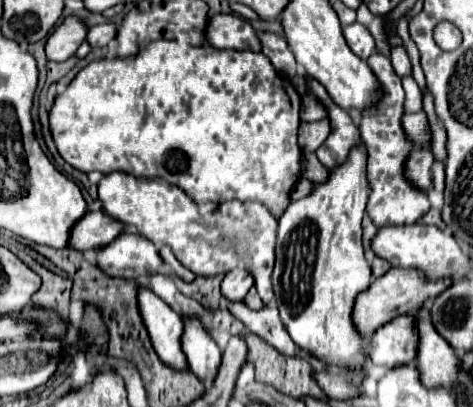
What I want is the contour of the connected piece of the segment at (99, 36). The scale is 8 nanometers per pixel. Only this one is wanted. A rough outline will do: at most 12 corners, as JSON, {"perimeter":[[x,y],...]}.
{"perimeter":[[108,22],[90,28],[88,42],[106,46],[118,34],[118,26]]}

